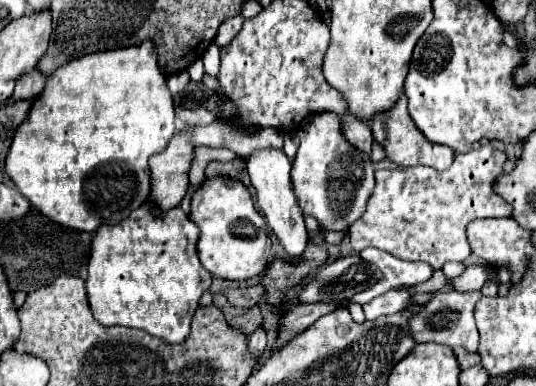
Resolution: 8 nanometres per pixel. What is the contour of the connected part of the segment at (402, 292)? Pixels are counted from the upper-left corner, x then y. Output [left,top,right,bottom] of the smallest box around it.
[362,287,412,319]

